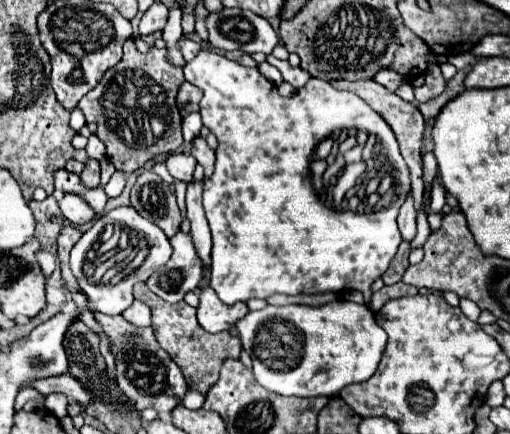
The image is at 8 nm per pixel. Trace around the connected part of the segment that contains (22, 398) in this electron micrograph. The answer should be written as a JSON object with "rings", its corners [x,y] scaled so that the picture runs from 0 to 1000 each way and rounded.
{"rings":[[[43,896],[35,910],[31,910],[31,947],[35,942],[43,942],[47,938],[47,929],[51,924],[63,924],[63,919],[82,919],[82,910],[75,906],[75,901],[67,901],[67,896]]]}

